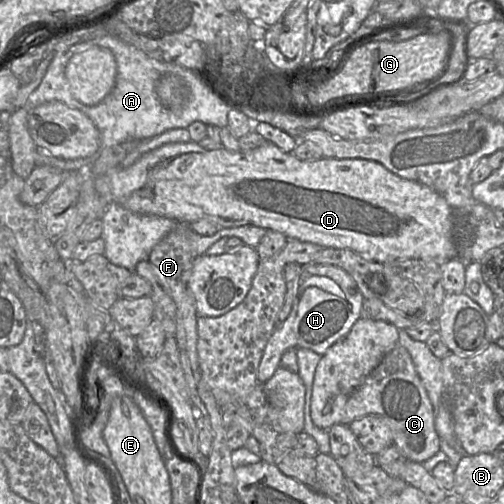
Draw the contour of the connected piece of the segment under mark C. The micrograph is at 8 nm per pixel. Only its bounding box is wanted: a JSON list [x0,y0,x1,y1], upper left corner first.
[339,344,440,463]

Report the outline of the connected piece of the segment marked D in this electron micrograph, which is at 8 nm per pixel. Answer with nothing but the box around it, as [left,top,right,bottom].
[95,141,457,265]

